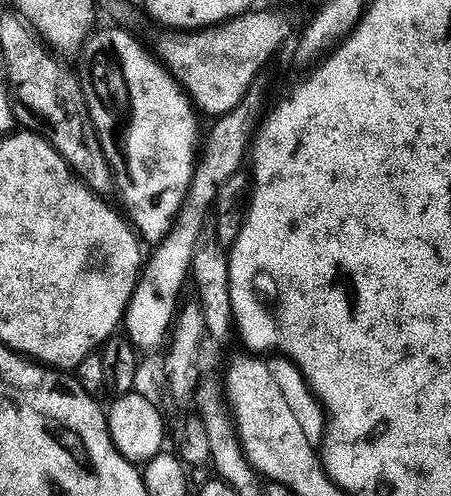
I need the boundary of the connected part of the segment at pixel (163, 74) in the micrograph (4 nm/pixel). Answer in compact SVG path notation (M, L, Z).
M136 35L117 36L117 47L112 51L121 48L121 52L115 56L116 63L121 64L119 76L124 81L124 91L129 91L129 104L133 107L131 110L132 120L161 120L161 148L157 148L157 162L155 162L155 172L153 170L133 170L133 180L137 180L137 188L133 188L133 209L127 212L128 219L132 227L139 233L140 239L147 242L150 240L153 246L161 245L173 229L177 216L180 214L180 208L192 185L193 171L195 161L199 156L199 140L197 144L197 116L198 109L192 100L189 99L189 93L174 80L173 75L165 69L164 64L157 59L152 51L149 52L136 40Z

